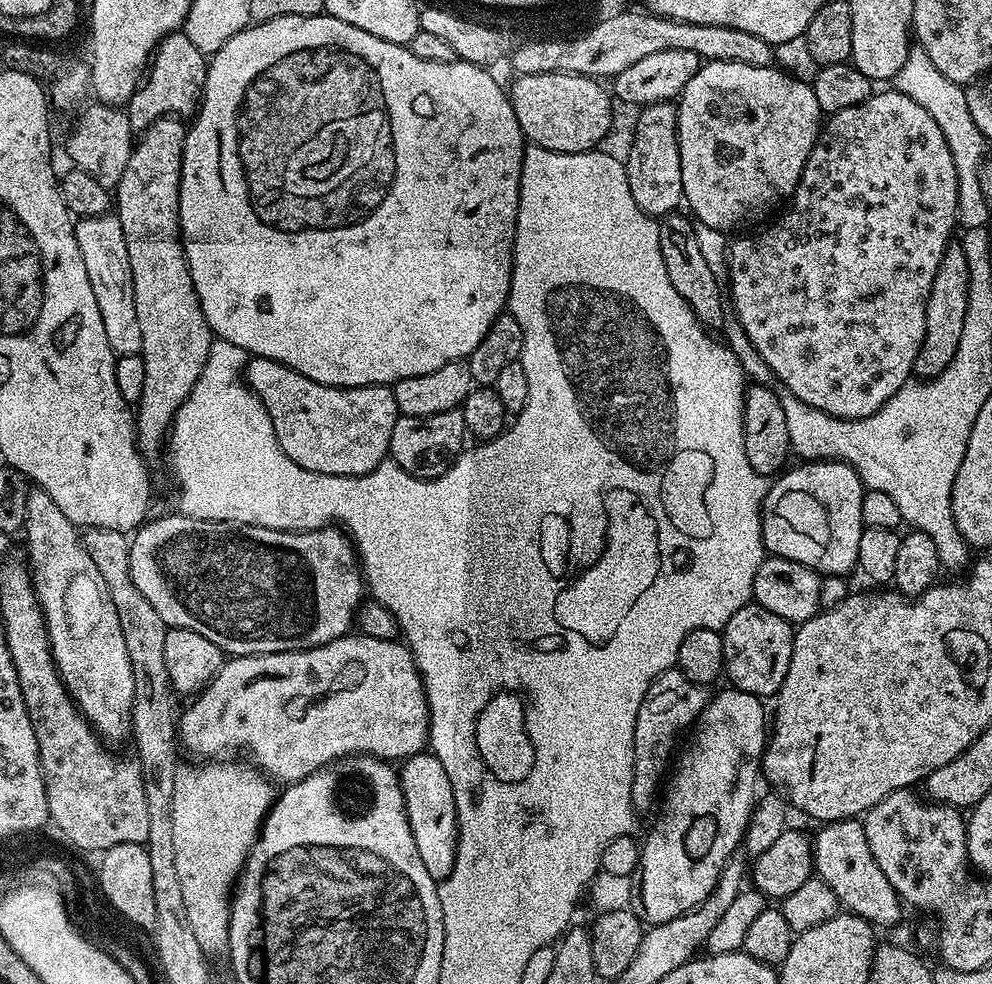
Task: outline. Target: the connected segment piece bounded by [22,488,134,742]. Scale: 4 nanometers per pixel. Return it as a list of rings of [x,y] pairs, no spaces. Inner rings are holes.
[[[37,488],[31,489],[26,498],[23,536],[28,543],[26,563],[32,574],[32,589],[36,592],[44,615],[48,641],[60,680],[101,740],[113,742],[129,739],[134,706],[134,670],[130,668],[130,654],[126,654],[126,638],[122,638],[118,610],[114,602],[110,602],[110,590],[106,590],[102,573],[98,566],[94,566],[90,554],[86,554],[86,546],[76,525],[66,518],[66,514],[62,514],[62,510],[58,510],[54,498]]]

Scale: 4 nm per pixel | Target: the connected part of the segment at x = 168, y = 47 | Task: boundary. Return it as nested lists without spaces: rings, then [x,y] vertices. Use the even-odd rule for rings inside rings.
[[[183,30],[171,32],[156,45],[148,71],[136,92],[126,105],[126,113],[133,133],[139,134],[149,128],[158,118],[174,116],[188,118],[199,109],[200,97],[204,95],[204,83],[208,73],[208,60]],[[189,115],[189,116],[188,116]]]

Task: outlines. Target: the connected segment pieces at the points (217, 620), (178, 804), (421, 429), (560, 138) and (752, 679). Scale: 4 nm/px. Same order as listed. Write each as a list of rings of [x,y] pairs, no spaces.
[[[179,514],[164,516],[161,520],[149,519],[136,529],[130,540],[130,578],[134,578],[134,586],[138,586],[138,591],[145,596],[146,602],[154,606],[155,612],[169,628],[194,630],[194,634],[210,638],[210,642],[214,642],[214,646],[218,646],[221,652],[232,656],[301,652],[347,636],[353,631],[356,610],[360,607],[366,592],[356,546],[349,540],[348,533],[339,527],[315,528],[312,532],[283,532],[273,528],[260,528],[256,524],[225,524],[222,520],[195,520]]]
[[[196,762],[193,768],[177,767],[176,777],[174,778],[174,806],[172,807],[172,817],[174,818],[174,862],[178,869],[178,883],[182,885],[182,903],[186,906],[186,918],[190,921],[190,926],[194,934],[198,937],[198,946],[209,957],[215,958],[216,955],[227,953],[228,950],[228,923],[232,917],[230,901],[234,895],[234,885],[238,877],[244,871],[244,864],[248,861],[248,853],[251,852],[256,837],[260,835],[260,825],[264,823],[264,817],[268,814],[268,809],[274,803],[273,781],[265,776],[259,768],[251,763],[236,764],[240,762]]]
[[[460,408],[446,410],[442,414],[430,414],[429,416],[402,416],[399,415],[394,422],[394,434],[390,434],[390,446],[388,456],[406,474],[423,480],[433,480],[446,470],[465,451],[466,429]]]
[[[565,72],[517,75],[515,79],[510,99],[528,144],[537,144],[551,152],[578,154],[596,150],[602,138],[607,137],[614,100],[599,79]]]
[[[749,602],[738,610],[738,614],[734,614],[734,618],[730,618],[730,622],[726,622],[722,635],[727,683],[746,694],[761,698],[775,697],[786,678],[786,670],[790,670],[793,625],[778,618],[778,614],[770,614],[770,610]]]

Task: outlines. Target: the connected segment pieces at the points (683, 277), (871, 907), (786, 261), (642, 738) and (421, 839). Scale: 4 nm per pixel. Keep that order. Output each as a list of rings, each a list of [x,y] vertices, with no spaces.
[[[680,215],[666,216],[659,221],[658,246],[662,250],[662,262],[666,262],[666,274],[670,274],[670,283],[674,285],[674,290],[678,290],[678,294],[682,294],[682,298],[688,303],[690,310],[694,310],[694,314],[705,328],[716,330],[723,325],[726,319],[726,313],[724,313],[724,308],[726,312],[726,296],[722,291],[721,281],[714,278],[710,265],[706,262],[706,257],[702,255],[702,249],[698,247],[698,237],[694,235],[696,227],[693,221],[687,215],[685,215],[686,217]]]
[[[859,819],[833,820],[814,836],[812,856],[814,872],[834,890],[841,909],[860,916],[877,929],[892,928],[900,920],[902,901],[900,895],[890,886],[890,878],[882,874],[882,866],[874,862],[870,846],[866,842],[866,830]]]
[[[897,90],[873,91],[866,102],[850,106],[850,110],[838,110],[827,117],[802,170],[796,191],[790,197],[791,204],[792,209],[782,213],[764,233],[756,232],[753,236],[740,236],[731,241],[726,281],[731,311],[732,308],[736,311],[733,312],[735,320],[742,330],[746,330],[754,350],[762,354],[762,362],[766,362],[773,377],[788,387],[785,388],[787,395],[806,402],[806,406],[814,406],[814,410],[822,410],[843,420],[867,418],[877,412],[903,384],[909,383],[914,358],[918,358],[918,350],[926,334],[926,302],[930,298],[930,286],[934,286],[934,274],[938,274],[942,254],[953,239],[952,228],[957,227],[958,173],[950,146],[946,144],[938,123],[914,99]]]
[[[675,666],[663,672],[650,686],[650,690],[646,690],[646,698],[642,698],[642,706],[634,722],[634,768],[630,798],[637,813],[650,811],[652,803],[654,808],[677,751],[676,739],[695,725],[709,699],[710,692],[705,685],[690,682],[690,678],[686,678],[686,674],[682,674]]]
[[[425,750],[409,756],[399,765],[400,789],[406,806],[406,818],[410,822],[410,834],[414,834],[414,846],[418,846],[418,858],[422,858],[422,866],[430,873],[430,878],[436,881],[444,880],[454,870],[454,858],[458,846],[458,826],[456,825],[456,807],[454,806],[454,786],[450,786],[450,778],[446,775],[446,769],[442,762]]]

